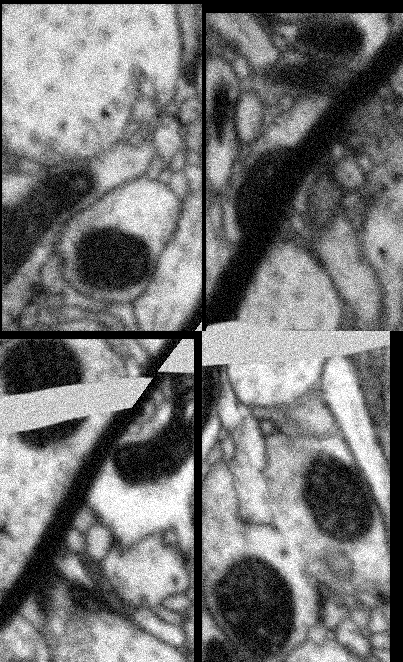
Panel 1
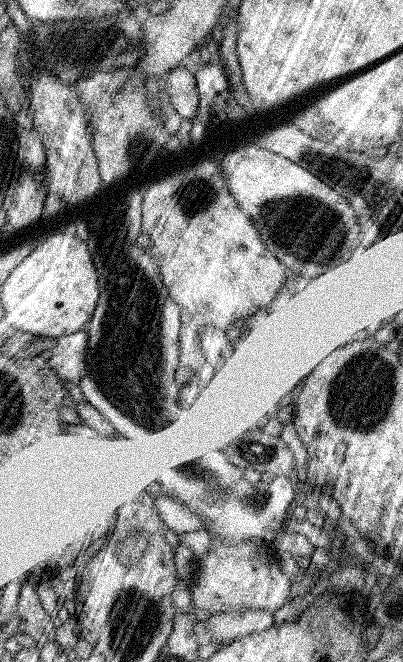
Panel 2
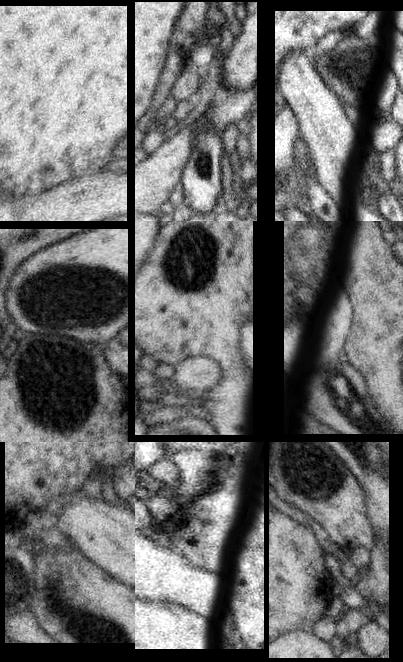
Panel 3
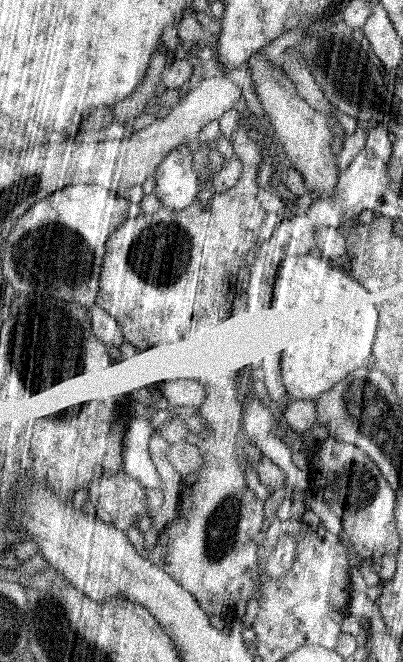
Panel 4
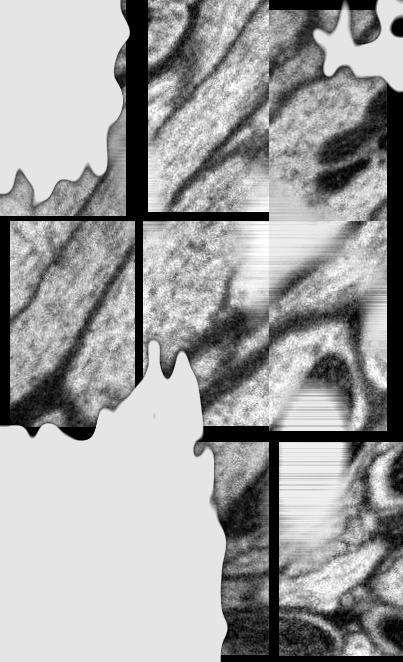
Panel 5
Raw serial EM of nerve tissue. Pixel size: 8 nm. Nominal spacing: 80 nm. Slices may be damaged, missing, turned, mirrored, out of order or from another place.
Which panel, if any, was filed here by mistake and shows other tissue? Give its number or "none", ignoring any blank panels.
5

